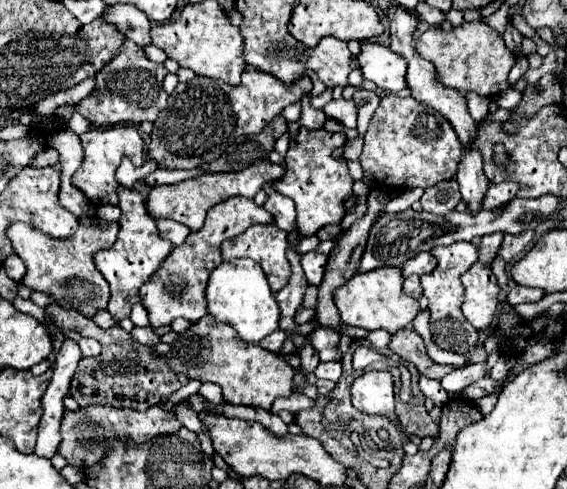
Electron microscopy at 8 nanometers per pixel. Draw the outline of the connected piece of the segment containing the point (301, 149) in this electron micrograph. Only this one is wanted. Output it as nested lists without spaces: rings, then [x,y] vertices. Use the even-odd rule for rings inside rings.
[[[299,128],[297,136],[291,140],[289,150],[285,154],[287,172],[279,178],[273,188],[291,198],[297,208],[297,228],[301,236],[315,236],[327,224],[337,224],[345,216],[343,198],[351,192],[353,178],[349,176],[347,162],[335,160],[333,150],[341,148],[347,142],[345,134],[331,134],[327,130],[307,130]]]

